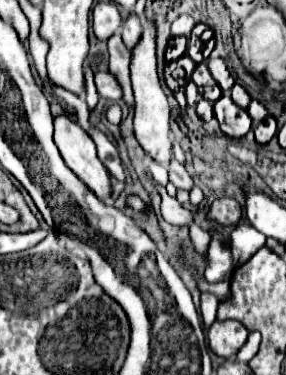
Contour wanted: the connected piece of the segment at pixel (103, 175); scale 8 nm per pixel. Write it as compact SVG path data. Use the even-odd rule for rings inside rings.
M58 116L54 120L54 142L70 170L100 198L108 200L112 196L110 174L96 154L92 138L70 120L70 116Z

